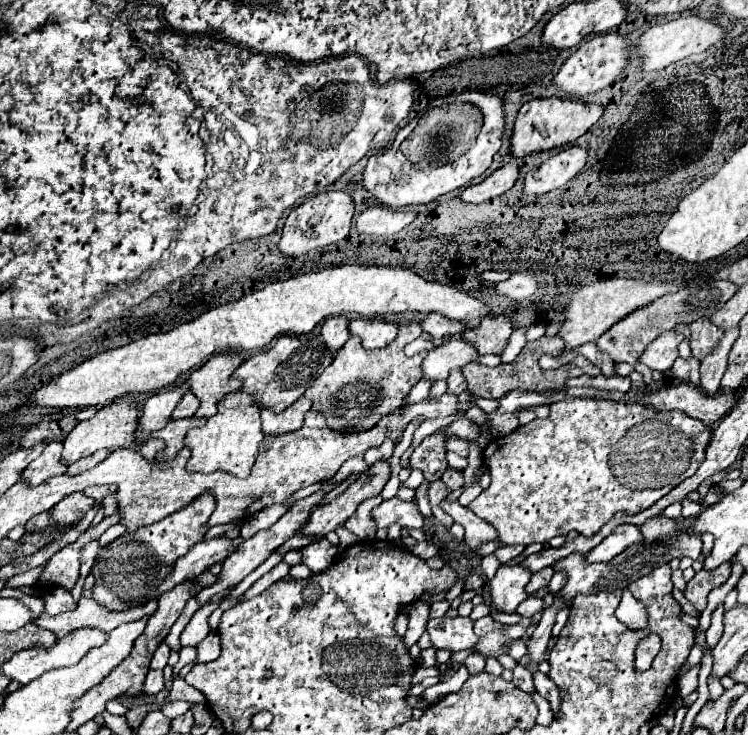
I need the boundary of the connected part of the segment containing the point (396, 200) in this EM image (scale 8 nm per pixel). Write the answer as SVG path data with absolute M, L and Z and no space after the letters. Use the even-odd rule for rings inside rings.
M461 92L449 96L441 106L429 108L413 128L409 136L403 136L401 142L393 142L387 152L375 154L369 158L363 172L363 188L373 194L387 208L401 208L411 204L427 204L439 196L457 190L469 184L473 178L479 178L493 162L493 156L501 148L503 136L503 108L501 98L485 92Z

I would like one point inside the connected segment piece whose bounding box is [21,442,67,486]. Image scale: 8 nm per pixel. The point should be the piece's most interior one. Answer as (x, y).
(48, 464)

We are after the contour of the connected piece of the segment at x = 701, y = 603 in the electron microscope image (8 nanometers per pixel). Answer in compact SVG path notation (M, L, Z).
M723 564L719 566L719 570L713 570L713 572L707 572L707 570L701 570L697 572L689 582L687 582L687 588L685 588L684 596L695 606L697 612L703 612L705 610L705 604L707 604L707 594L721 586L731 574L731 564Z

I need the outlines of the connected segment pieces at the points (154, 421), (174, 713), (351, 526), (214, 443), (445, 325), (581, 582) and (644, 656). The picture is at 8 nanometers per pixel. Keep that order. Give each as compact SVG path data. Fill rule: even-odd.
M187 384L179 386L179 388L173 388L173 390L165 390L165 392L159 392L155 396L151 396L145 406L143 406L143 414L139 418L139 426L135 430L135 438L143 436L143 434L151 434L151 432L157 432L161 430L169 418L171 418L171 412L175 410L179 398L189 390Z
M181 700L166 703L162 708L162 712L171 719L183 715L185 712L189 710L189 703Z
M381 494L375 498L369 498L359 504L357 512L343 524L347 530L351 530L361 540L373 540L375 538L375 522L371 520L371 510L381 502Z
M245 392L227 394L217 404L217 414L211 416L203 428L187 432L185 446L191 450L187 470L189 472L225 470L237 478L247 478L259 454L259 442L263 440L259 412L261 408L255 404L255 400L249 394Z
M429 314L423 322L421 322L423 332L429 332L433 336L433 342L439 344L443 336L453 336L453 334L461 334L465 328L457 322L457 320L449 320L443 314Z
M661 516L651 518L641 526L641 532L643 532L645 540L641 544L629 546L629 550L615 556L609 564L603 564L603 562L601 564L589 564L589 562L585 562L583 554L569 554L567 558L561 558L559 562L553 564L555 572L565 572L567 574L567 583L557 593L553 604L541 612L543 616L541 616L539 624L535 626L535 632L527 640L527 652L531 656L531 668L529 668L531 674L537 672L535 664L545 660L545 650L547 650L547 642L551 638L551 628L555 624L555 616L559 614L561 608L569 606L577 594L597 594L597 592L611 592L611 590L617 590L617 588L625 588L629 582L649 574L655 566L669 564L671 558L683 558L683 556L689 556L693 560L699 558L701 538L685 534L685 530L677 530L677 524L673 520L669 520L669 518L661 518Z
M655 632L641 638L639 646L635 648L635 670L641 670L641 672L647 670L655 658L655 654L659 652L659 648L661 648L661 638Z

